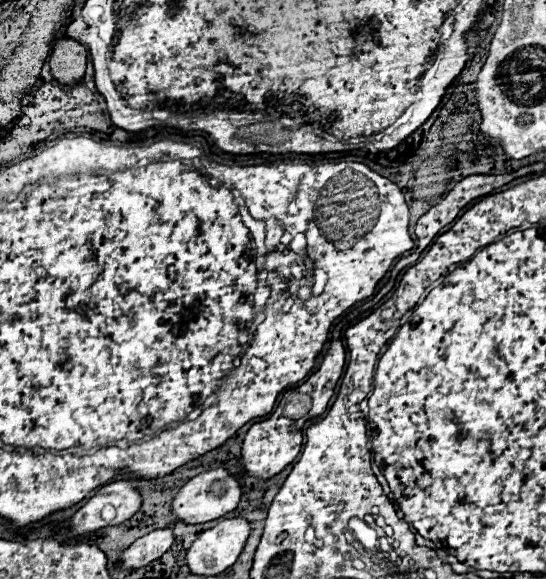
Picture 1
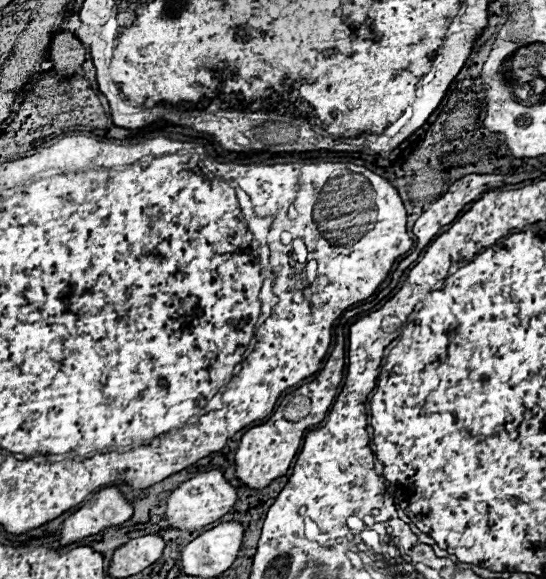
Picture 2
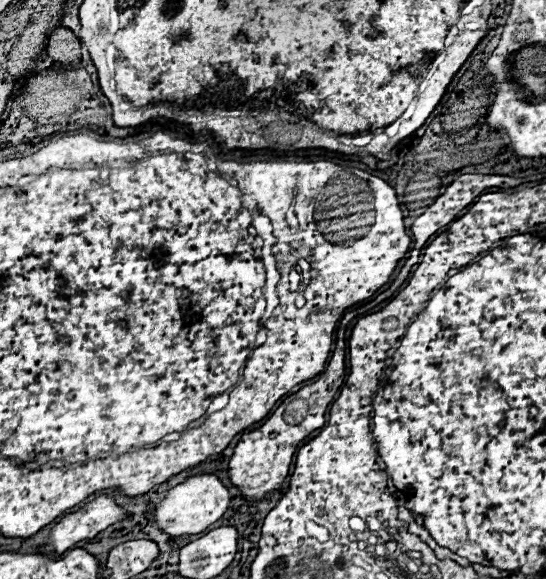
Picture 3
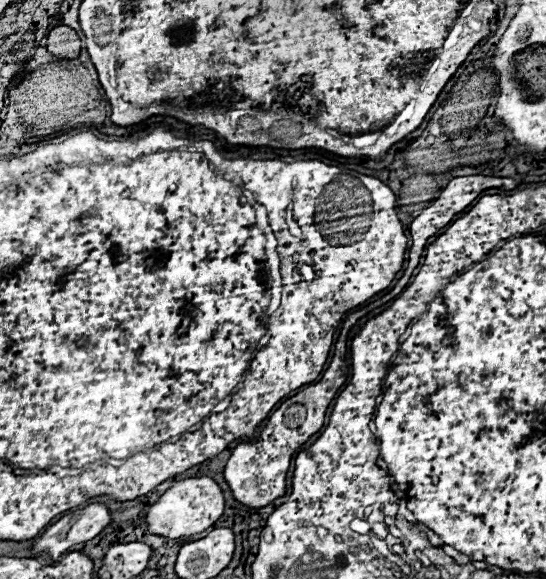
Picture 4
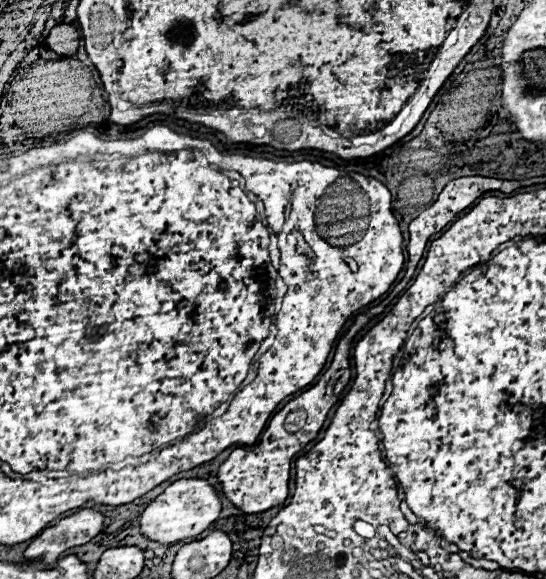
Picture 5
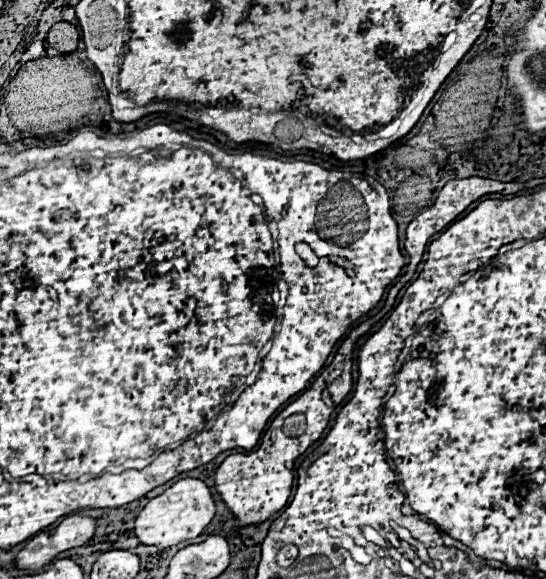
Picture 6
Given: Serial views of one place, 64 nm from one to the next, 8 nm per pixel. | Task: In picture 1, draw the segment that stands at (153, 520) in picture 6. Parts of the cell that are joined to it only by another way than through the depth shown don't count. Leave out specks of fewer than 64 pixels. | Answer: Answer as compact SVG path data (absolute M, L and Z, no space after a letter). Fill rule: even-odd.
M224 468L202 472L190 478L172 500L176 520L184 524L204 524L232 512L240 500L240 484ZM224 480L224 492L214 494L210 484Z

